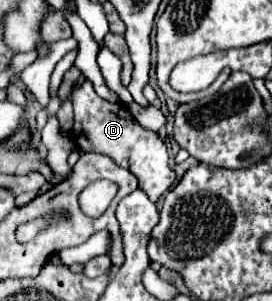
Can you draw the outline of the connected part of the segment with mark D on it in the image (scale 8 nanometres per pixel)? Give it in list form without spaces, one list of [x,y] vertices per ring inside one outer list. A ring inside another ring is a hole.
[[[84,79],[80,89],[72,91],[72,105],[74,105],[74,125],[70,137],[78,147],[84,151],[98,151],[108,157],[116,165],[126,167],[138,177],[140,189],[150,197],[150,201],[158,201],[162,193],[170,189],[174,183],[174,169],[168,165],[168,149],[156,131],[144,129],[130,113],[128,107],[122,103],[110,103],[96,95],[92,83]]]

